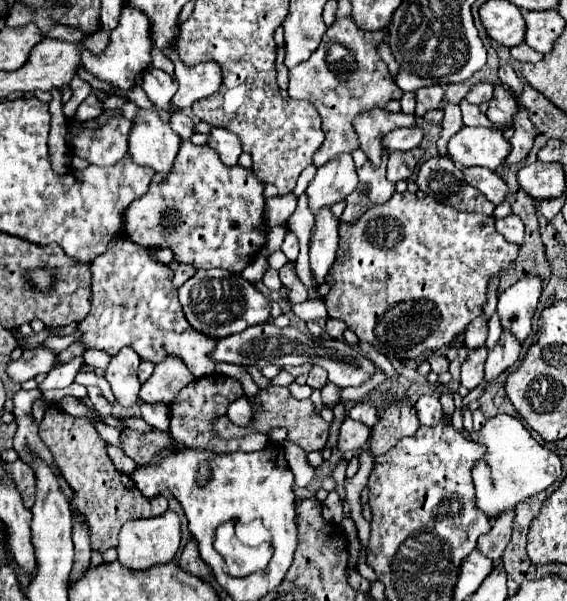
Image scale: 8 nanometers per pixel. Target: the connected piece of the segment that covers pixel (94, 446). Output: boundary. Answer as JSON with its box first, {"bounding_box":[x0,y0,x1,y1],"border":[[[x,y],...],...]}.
{"bounding_box":[39,405,167,553],"border":[[[59,405],[47,407],[45,417],[39,423],[39,437],[49,447],[65,481],[75,491],[73,509],[81,511],[91,527],[91,547],[103,553],[105,549],[117,545],[119,529],[127,519],[159,517],[167,511],[167,499],[163,495],[157,495],[153,499],[143,497],[141,491],[133,485],[133,479],[117,471],[111,463],[105,449],[107,443],[97,433],[95,423],[91,423],[89,419],[67,415],[57,407]]]}

